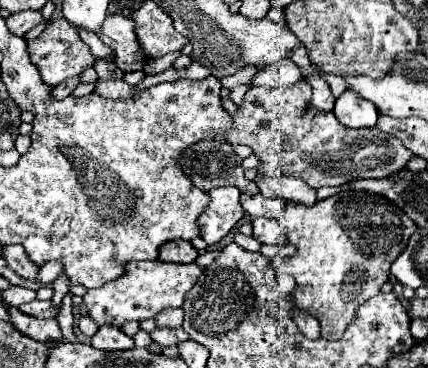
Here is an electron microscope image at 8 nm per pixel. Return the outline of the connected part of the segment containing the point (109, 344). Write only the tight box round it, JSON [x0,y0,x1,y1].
[92,324,134,350]

